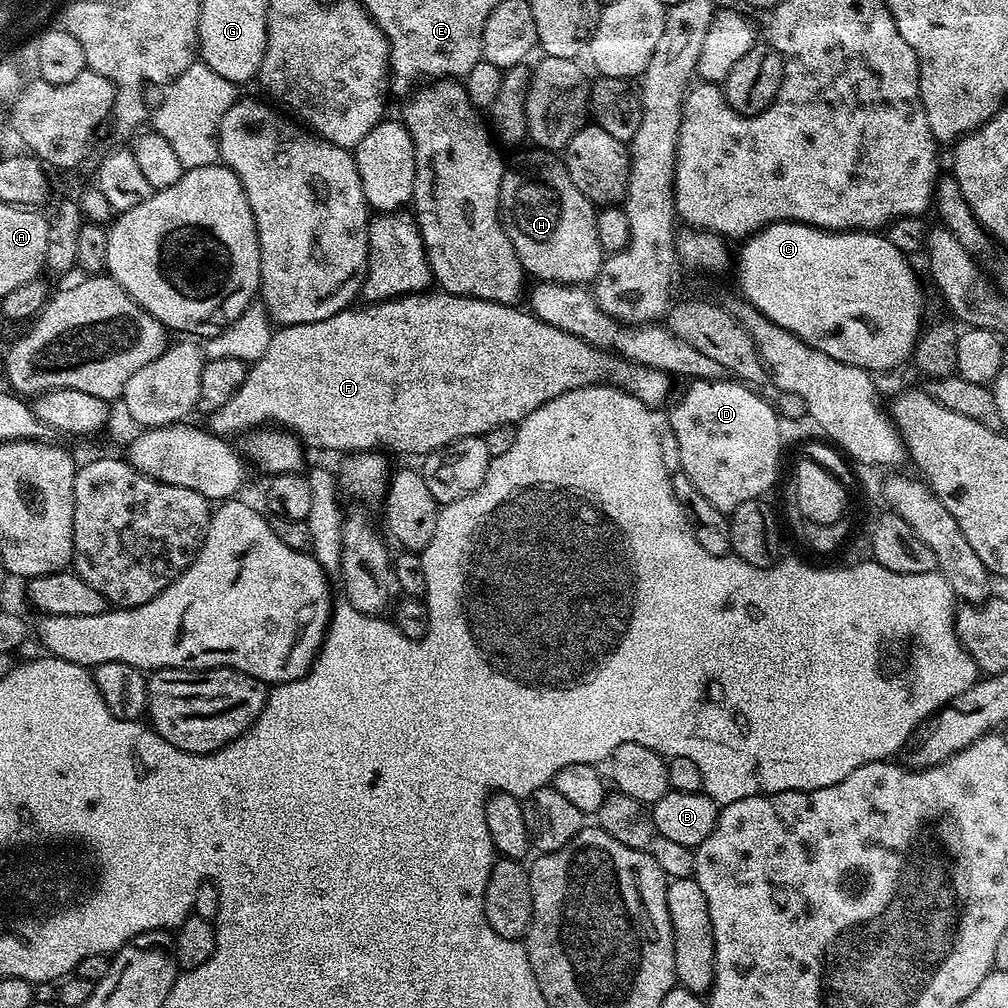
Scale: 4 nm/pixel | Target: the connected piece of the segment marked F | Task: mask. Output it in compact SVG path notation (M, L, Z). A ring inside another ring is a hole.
M443 290L435 291L411 292L408 296L395 296L393 300L368 302L363 305L365 308L349 306L330 318L277 327L269 340L266 352L249 367L246 382L242 382L242 386L238 386L234 398L230 398L230 402L225 402L223 406L218 406L218 410L207 413L206 427L208 431L216 436L233 438L232 436L238 435L237 437L239 437L255 426L273 422L291 432L309 449L311 449L310 447L325 448L328 452L344 452L343 454L383 450L385 453L405 452L408 456L423 458L429 452L444 448L455 440L461 440L467 436L483 437L498 426L507 424L515 426L521 420L525 420L534 410L538 410L538 406L542 406L570 390L578 390L591 384L614 384L634 398L638 398L638 402L642 402L651 410L658 409L659 404L666 403L665 405L667 405L669 403L668 391L671 390L673 381L668 373L662 370L635 364L633 360L624 360L616 353L606 352L603 348L591 348L585 340L574 334L566 334L566 330L558 330L558 326L550 326L546 322L542 322L537 316L532 315L531 311L525 310L523 307L520 309L520 306L479 300L473 296L455 296Z

